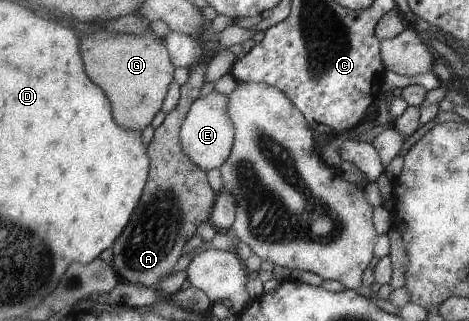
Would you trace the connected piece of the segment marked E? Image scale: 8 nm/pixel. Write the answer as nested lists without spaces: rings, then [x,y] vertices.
[[[212,91],[193,103],[188,118],[181,128],[181,144],[193,163],[207,171],[220,168],[229,159],[230,148],[236,138],[236,126],[230,122],[229,97],[226,94]]]

